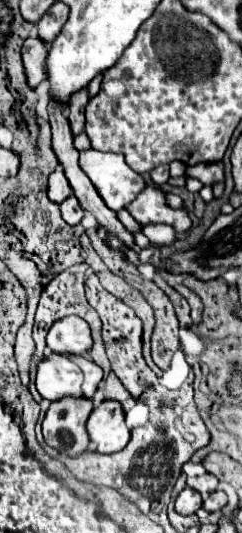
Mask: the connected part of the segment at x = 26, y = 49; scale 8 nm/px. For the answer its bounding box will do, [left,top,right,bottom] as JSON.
[22,38,48,88]

